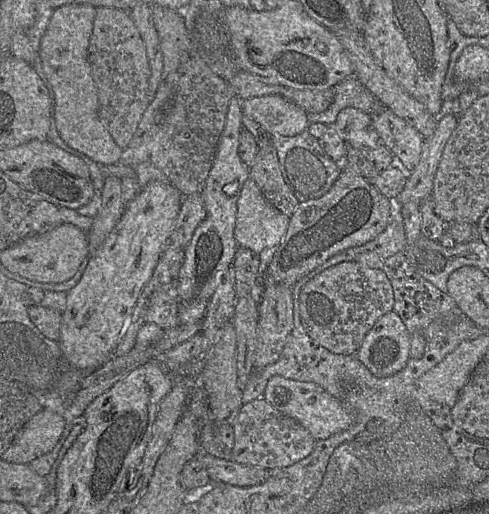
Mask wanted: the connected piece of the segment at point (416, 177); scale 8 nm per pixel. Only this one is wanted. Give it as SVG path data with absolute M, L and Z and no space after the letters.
M447 114L437 118L437 126L434 133L423 140L423 146L419 162L415 169L408 174L408 180L404 189L394 200L401 207L409 202L416 201L419 204L431 196L435 174L443 149L449 137L457 126L459 115Z

